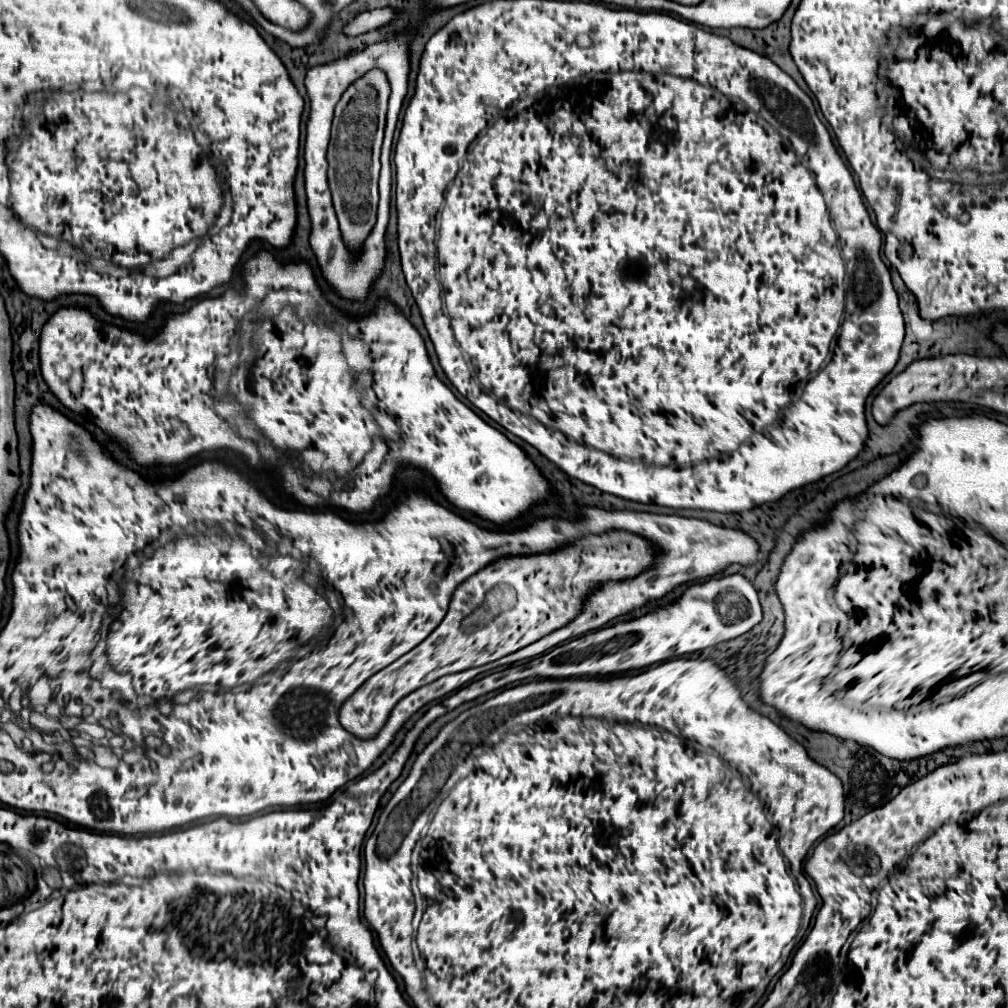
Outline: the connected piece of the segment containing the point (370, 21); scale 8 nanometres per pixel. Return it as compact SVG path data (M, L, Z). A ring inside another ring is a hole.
M389 8L363 12L343 26L343 34L345 36L357 36L357 34L365 34L367 30L377 30L377 28L385 26L387 22L391 22L393 16L395 16L395 12L389 10Z

